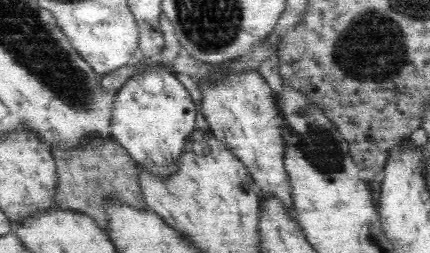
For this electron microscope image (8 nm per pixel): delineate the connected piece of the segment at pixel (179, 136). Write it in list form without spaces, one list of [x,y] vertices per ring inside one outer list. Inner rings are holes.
[[[149,70],[120,92],[112,115],[113,139],[153,179],[168,181],[180,173],[182,157],[196,129],[196,105],[184,83],[166,71]]]

